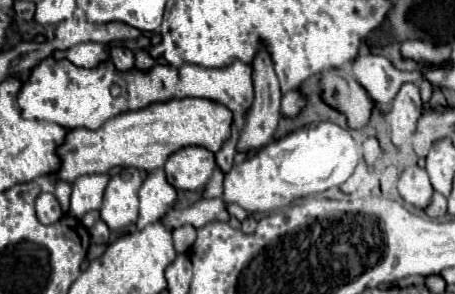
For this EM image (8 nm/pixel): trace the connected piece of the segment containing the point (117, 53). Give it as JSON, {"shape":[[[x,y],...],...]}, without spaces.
{"shape":[[[115,45],[111,47],[111,61],[119,71],[131,71],[135,67],[135,55],[131,49]]]}

